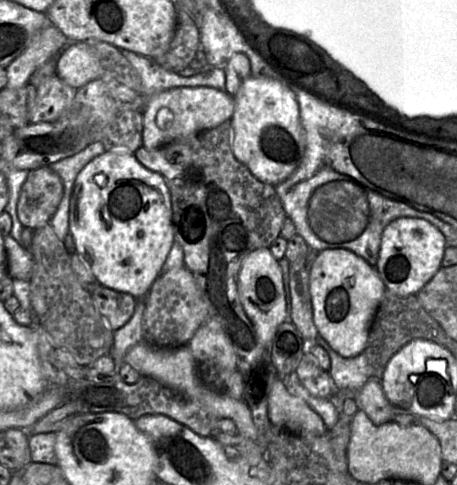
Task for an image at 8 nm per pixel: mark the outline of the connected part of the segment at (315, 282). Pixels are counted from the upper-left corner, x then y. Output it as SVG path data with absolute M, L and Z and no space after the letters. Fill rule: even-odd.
M340 248L317 252L310 271L309 292L319 336L345 358L360 354L385 290L375 267L353 252Z

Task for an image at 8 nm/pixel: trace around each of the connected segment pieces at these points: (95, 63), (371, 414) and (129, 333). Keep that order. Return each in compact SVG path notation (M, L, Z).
M71 42L58 54L56 73L67 85L79 89L90 81L100 79L102 68L89 42Z
M369 379L355 399L358 408L362 409L374 424L381 425L392 420L393 405L385 396L380 379Z
M137 299L135 311L130 320L124 326L114 331L113 345L109 355L114 359L118 368L125 362L124 356L126 352L137 343L143 341L142 321L144 308L144 302Z

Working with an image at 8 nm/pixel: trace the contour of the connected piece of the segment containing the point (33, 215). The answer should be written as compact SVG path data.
M51 168L29 171L17 203L17 216L22 226L36 229L49 224L62 197L62 180Z

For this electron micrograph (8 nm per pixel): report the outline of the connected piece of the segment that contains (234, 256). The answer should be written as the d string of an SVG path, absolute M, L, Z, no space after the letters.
M227 120L220 124L219 126L200 132L193 137L173 142L157 149L146 149L141 147L137 149L133 155L146 169L160 174L168 187L171 199L171 209L172 209L172 225L174 231L174 242L178 243L184 254L184 266L192 273L197 286L200 290L202 300L206 307L207 320L216 320L221 323L224 328L225 333L227 334L232 347L236 355L236 363L238 370L240 371L243 379L243 397L242 400L247 404L251 411L252 419L257 430L257 439L256 442L263 447L267 447L270 442L271 437L271 423L268 417L268 396L272 382L278 376L276 369L271 361L271 351L265 349L262 342L260 341L255 328L252 322L247 317L238 295L238 274L241 268L241 265L246 258L246 256L252 251L259 248L269 248L271 244L275 241L280 235L280 231L283 225L285 218L287 217L279 196L277 195L274 186L266 184L259 179L257 179L251 171L241 162L239 162L233 152L231 146L232 140L232 124L230 120Z

